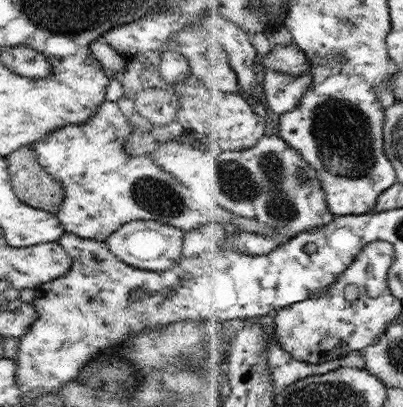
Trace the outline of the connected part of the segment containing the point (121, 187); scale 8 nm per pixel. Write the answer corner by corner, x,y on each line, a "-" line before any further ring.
105,100
100,104
99,110
88,119
88,123
63,125
44,139
31,144
37,153
40,165
64,188
64,201
56,216
65,233
104,242
116,230
135,220
153,220
172,225
183,232
198,226
219,225
223,221
232,228
236,227
238,217
234,216
233,212
224,214
202,201
192,187
181,183
172,174
166,172
155,160
153,153
138,155
138,157
129,154
125,143
133,135
134,130
133,123
118,108
118,104

